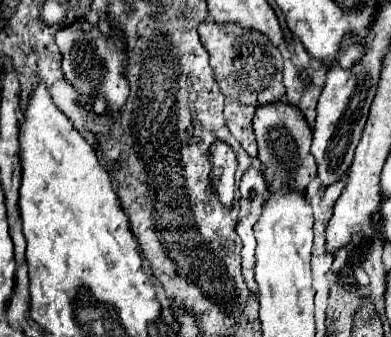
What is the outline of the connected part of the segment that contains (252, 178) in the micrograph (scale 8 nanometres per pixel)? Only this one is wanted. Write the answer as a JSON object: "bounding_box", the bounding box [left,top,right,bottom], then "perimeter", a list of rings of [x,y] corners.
{"bounding_box":[236,166,268,296],"perimeter":[[[252,166],[244,172],[242,182],[240,182],[240,214],[238,214],[238,224],[236,232],[242,238],[242,276],[244,282],[248,284],[248,290],[252,296],[258,294],[258,284],[254,280],[254,230],[252,226],[256,224],[258,216],[262,214],[262,194],[268,190],[266,180],[262,174],[258,174]]]}

